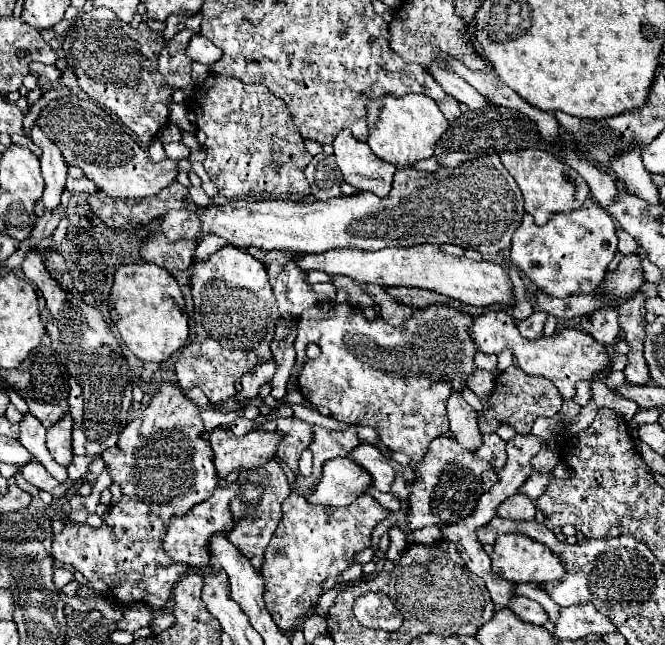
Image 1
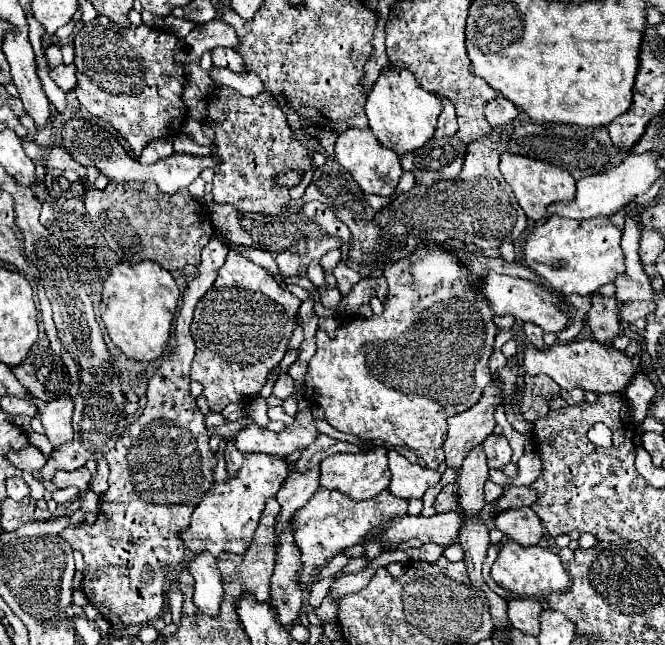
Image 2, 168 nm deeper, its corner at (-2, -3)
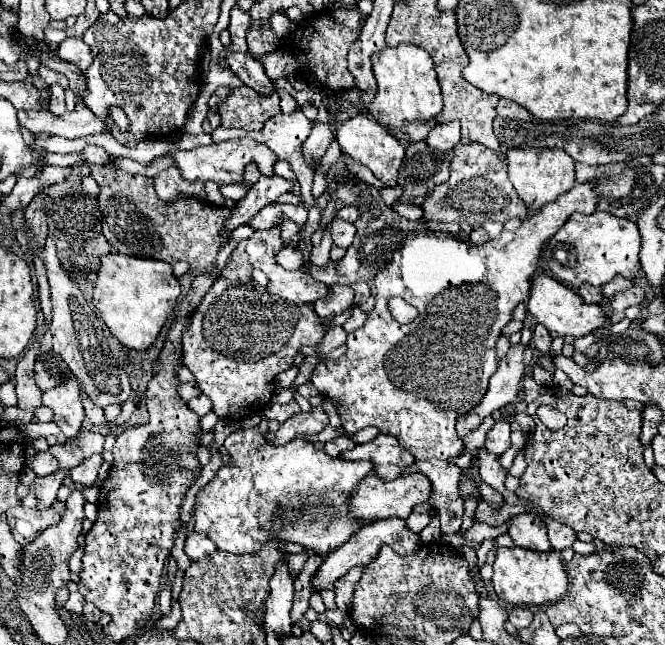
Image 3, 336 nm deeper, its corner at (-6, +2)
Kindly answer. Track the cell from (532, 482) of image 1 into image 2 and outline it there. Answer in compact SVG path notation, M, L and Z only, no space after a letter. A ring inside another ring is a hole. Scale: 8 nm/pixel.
M510 486L504 490L502 498L496 500L496 508L494 508L494 516L498 516L500 512L507 509L521 508L531 506L537 500L537 494L527 486Z

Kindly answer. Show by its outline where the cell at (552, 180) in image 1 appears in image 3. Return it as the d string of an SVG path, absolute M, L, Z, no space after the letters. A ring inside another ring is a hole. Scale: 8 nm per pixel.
M510 149L508 153L508 177L528 209L542 209L558 195L574 187L574 159L564 151L546 149Z

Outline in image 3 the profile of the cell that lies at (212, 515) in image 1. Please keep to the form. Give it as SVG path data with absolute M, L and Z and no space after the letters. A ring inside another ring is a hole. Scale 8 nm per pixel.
M258 427L234 431L224 441L224 447L230 455L230 465L224 465L214 475L214 479L196 493L196 505L192 513L194 531L208 535L218 549L228 553L238 553L238 555L254 553L268 539L276 539L272 535L272 519L278 505L284 507L284 513L282 513L284 529L280 533L280 541L302 543L320 555L334 551L334 547L340 547L342 543L346 543L346 539L350 539L350 535L360 529L360 527L354 527L350 519L346 519L346 503L342 503L342 499L346 499L346 495L350 495L350 491L354 491L354 487L364 479L364 475L372 471L370 461L344 461L340 457L330 457L324 451L314 449L314 445L304 439L294 439L282 447L274 447L262 439L262 433ZM256 447L266 447L266 457L264 453L262 457L258 457Z

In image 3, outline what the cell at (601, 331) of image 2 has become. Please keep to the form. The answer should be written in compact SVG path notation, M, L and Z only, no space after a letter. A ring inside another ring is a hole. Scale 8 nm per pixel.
M582 285L578 289L578 295L586 301L586 303L594 303L594 305L604 305L604 295L600 287L592 287L592 285Z

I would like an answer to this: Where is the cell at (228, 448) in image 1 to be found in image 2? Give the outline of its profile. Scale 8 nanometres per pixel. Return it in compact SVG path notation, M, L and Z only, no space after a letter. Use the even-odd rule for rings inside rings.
M310 410L298 412L292 426L282 432L270 432L268 428L260 428L256 424L246 426L236 436L236 446L242 452L266 452L288 456L298 448L310 446L318 438L318 430L314 424L314 416Z

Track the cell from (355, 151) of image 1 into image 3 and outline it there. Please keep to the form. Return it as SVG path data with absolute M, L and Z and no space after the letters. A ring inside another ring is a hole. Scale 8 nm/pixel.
M358 115L354 119L348 119L338 129L338 143L346 155L350 155L354 161L366 165L378 181L382 181L388 187L398 185L398 169L404 159L404 147L376 119L372 119L370 115Z

